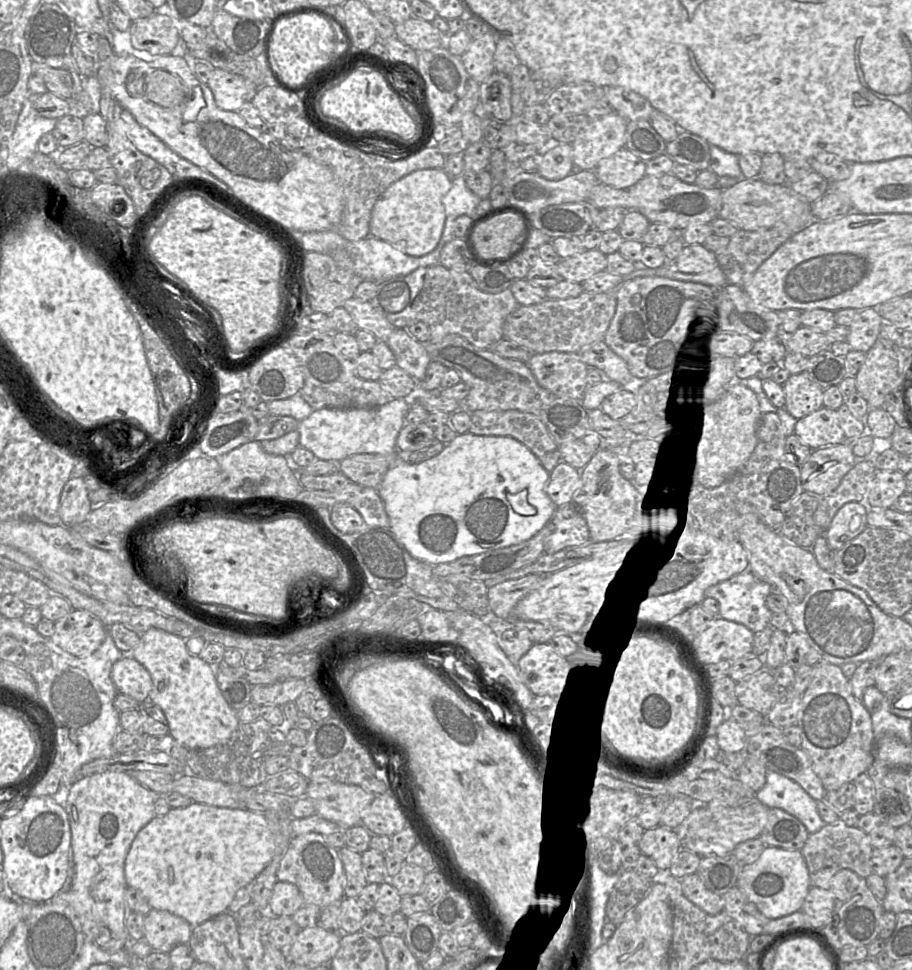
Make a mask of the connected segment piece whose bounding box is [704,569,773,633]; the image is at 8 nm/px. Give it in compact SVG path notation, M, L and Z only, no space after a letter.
M749 569L733 577L712 585L705 590L705 597L711 597L719 602L718 617L740 623L753 633L769 626L771 611L766 606L766 598L773 590L768 583L758 579Z

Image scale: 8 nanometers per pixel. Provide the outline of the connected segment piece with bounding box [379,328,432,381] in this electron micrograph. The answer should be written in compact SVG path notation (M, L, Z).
M395 328L389 336L387 336L384 340L379 340L379 341L384 341L389 348L392 350L393 354L395 355L396 359L396 366L400 367L404 371L406 371L409 375L411 375L416 381L421 381L423 377L426 374L426 370L428 368L428 365L430 364L431 357L429 356L428 352L426 351L426 346L425 344L419 342L416 340L413 336L411 336L405 329L403 328Z

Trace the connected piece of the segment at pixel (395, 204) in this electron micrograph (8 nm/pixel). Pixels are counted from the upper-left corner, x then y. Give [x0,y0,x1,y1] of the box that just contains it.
[370,168,451,256]

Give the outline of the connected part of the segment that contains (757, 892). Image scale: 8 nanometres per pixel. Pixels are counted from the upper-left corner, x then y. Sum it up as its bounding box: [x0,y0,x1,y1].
[737,846,811,918]

